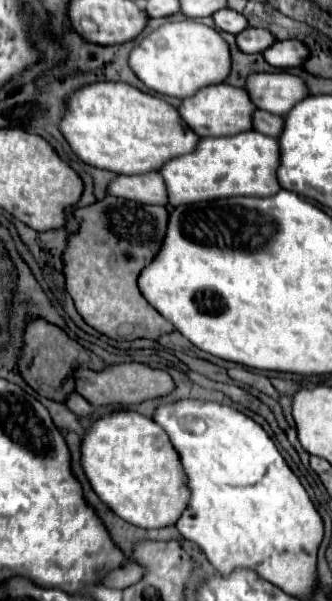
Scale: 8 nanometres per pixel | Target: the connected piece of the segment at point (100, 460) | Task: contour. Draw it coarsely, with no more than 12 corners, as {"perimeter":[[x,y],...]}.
{"perimeter":[[105,413],[81,437],[99,499],[135,527],[187,507],[159,425]]}

